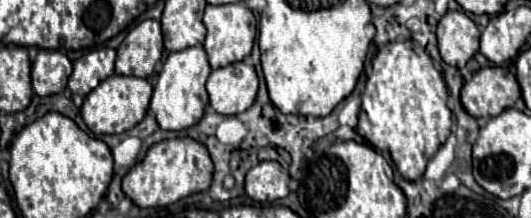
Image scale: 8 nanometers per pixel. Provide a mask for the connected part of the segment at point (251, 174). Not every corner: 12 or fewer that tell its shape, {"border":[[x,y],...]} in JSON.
{"border":[[279,162],[247,172],[245,192],[257,202],[289,194],[289,172]]}

